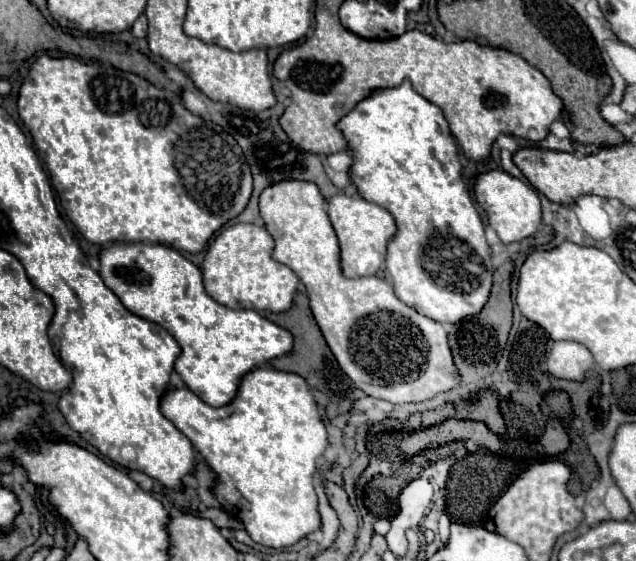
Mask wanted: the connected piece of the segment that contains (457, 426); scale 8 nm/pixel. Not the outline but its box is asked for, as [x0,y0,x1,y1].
[400,420,498,458]

